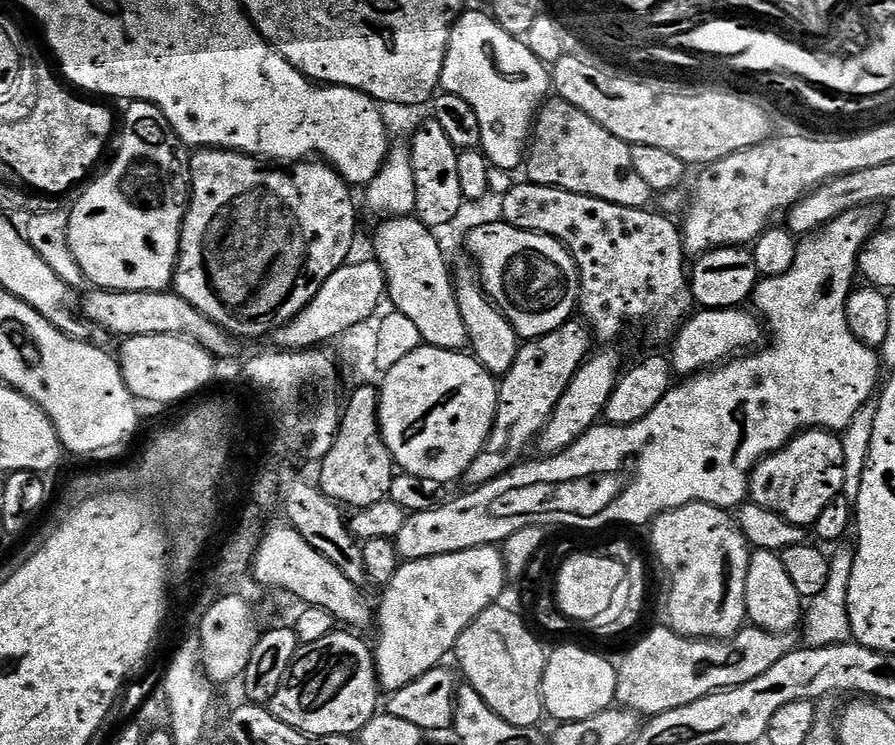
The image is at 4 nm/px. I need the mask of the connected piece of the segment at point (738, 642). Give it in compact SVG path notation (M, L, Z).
M745 626L740 629L737 636L732 636L728 640L693 640L690 636L679 636L671 627L663 627L646 633L625 654L624 661L619 661L616 670L616 704L644 718L661 716L664 712L678 710L678 706L690 706L690 702L698 702L715 692L754 682L758 674L766 674L770 666L782 662L786 654L795 652L798 647L798 636L795 631L764 632L755 626Z

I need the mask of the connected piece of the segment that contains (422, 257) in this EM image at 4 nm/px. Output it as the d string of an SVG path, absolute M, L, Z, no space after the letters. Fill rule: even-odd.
M412 216L388 218L381 224L384 225L377 230L376 240L374 238L374 256L375 259L379 260L384 271L384 277L388 283L386 296L390 304L392 300L391 307L414 322L425 345L452 351L465 349L468 345L466 322L462 322L462 310L456 301L454 276L450 268L448 272L448 260L444 257L444 252L440 249L439 242L436 241L437 233L433 229L426 227L421 220Z

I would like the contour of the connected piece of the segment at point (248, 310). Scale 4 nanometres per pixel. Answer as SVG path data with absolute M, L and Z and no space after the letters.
M197 148L191 153L188 162L188 179L190 195L180 235L180 253L176 259L176 272L172 275L174 291L176 295L186 298L190 306L206 314L206 318L221 324L227 332L237 338L264 336L267 332L268 335L274 334L285 324L290 323L312 301L314 294L318 294L322 282L326 282L326 278L330 278L334 270L346 264L350 244L358 239L356 204L352 201L353 189L327 162L292 162L287 166L277 166L255 156L248 156L244 152L230 152L226 148Z

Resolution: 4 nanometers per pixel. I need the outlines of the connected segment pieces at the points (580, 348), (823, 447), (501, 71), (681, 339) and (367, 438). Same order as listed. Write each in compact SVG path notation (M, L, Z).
M573 318L558 330L540 336L537 340L527 341L521 347L518 358L514 358L514 366L510 366L505 376L499 377L494 426L486 438L484 449L478 458L474 458L474 462L470 462L462 477L469 489L481 488L486 482L494 482L525 459L524 451L531 444L533 447L548 424L549 416L554 414L564 389L570 386L576 371L589 359L593 351L592 344L594 345L592 329L587 323Z
M809 430L795 436L785 448L756 465L750 477L751 503L774 510L791 524L815 525L818 514L844 490L842 439L827 430Z
M465 11L453 26L446 50L446 62L440 75L440 88L474 106L474 114L478 114L478 126L482 126L482 151L492 167L516 170L519 164L521 167L525 163L536 113L549 99L550 68L531 52L521 37L511 36L502 30L500 23L487 11L484 12Z
M743 307L709 308L689 316L671 341L673 344L670 359L673 373L680 378L695 376L697 372L719 366L737 354L755 349L761 343L759 340L762 324L751 311L750 313L744 311Z
M375 387L351 389L350 397L342 408L340 429L332 438L332 448L319 461L320 480L318 487L331 500L355 510L374 506L374 502L386 499L392 477L394 475L394 461L384 445L380 433L380 394Z

